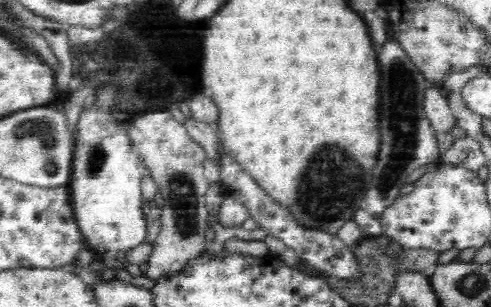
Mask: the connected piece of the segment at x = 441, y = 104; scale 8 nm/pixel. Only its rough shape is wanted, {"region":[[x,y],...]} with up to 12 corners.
{"region":[[428,86],[423,109],[441,152],[451,144],[455,120],[440,98]]}

